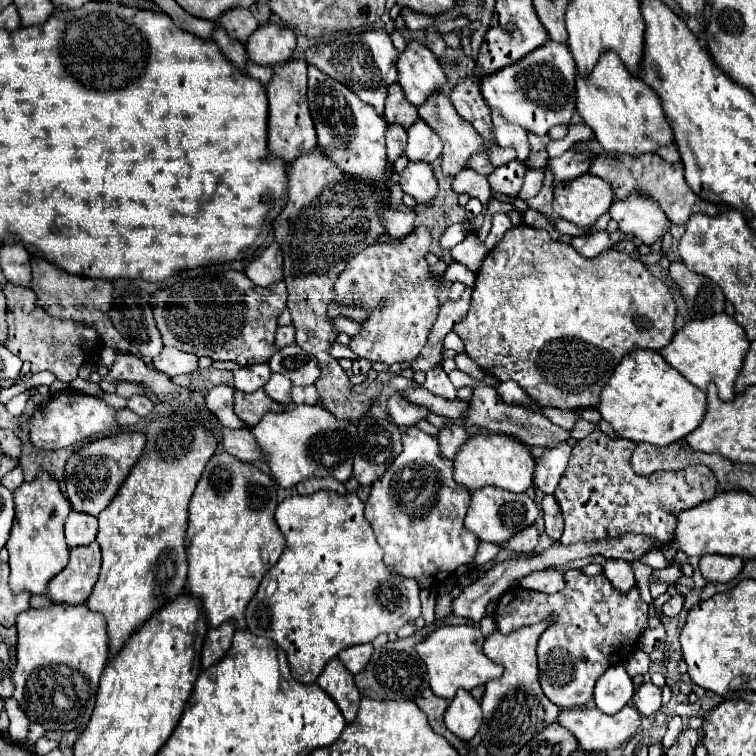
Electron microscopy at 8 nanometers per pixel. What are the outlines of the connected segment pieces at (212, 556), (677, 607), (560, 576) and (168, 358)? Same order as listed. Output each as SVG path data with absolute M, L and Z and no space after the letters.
M227 452L213 454L189 502L189 522L187 522L187 534L185 534L185 552L187 552L187 564L189 564L187 594L201 600L201 608L209 628L217 628L223 622L231 622L231 620L235 622L237 629L247 627L245 608L249 600L255 596L263 576L277 564L285 548L285 538L277 530L277 524L273 518L275 508L277 508L277 486L267 472L259 470L249 462L241 462Z
M677 594L677 596L673 596L669 602L665 602L661 610L663 610L665 616L677 616L677 614L681 612L681 608L683 608L683 596Z
M545 568L545 570L525 576L521 580L521 586L529 588L529 590L553 594L565 586L565 574L563 574L563 570L557 570L557 568Z
M163 348L163 352L153 360L159 372L175 376L193 376L199 370L199 358L195 354L181 352L177 348Z

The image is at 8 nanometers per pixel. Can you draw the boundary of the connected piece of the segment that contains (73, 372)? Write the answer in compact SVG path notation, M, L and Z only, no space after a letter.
M13 306L7 310L7 324L9 324L9 338L7 348L17 354L21 360L31 362L31 372L53 372L61 382L71 384L77 378L77 370L85 360L97 358L99 350L99 336L97 332L85 324L77 324L73 320L59 320L43 312L43 308L33 306Z

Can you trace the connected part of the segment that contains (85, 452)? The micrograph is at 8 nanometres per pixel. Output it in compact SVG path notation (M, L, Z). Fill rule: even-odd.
M131 432L131 434L117 434L109 438L101 438L97 442L91 442L83 446L77 454L73 454L67 460L65 466L65 484L67 484L67 498L77 512L89 512L91 516L97 516L101 510L105 510L115 494L119 492L121 484L137 464L137 460L143 454L145 448L145 434Z

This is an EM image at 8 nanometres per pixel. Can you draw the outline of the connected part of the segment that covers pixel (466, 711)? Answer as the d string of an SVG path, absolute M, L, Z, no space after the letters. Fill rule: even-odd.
M459 690L445 712L445 726L461 740L471 740L481 726L481 706L469 690Z

